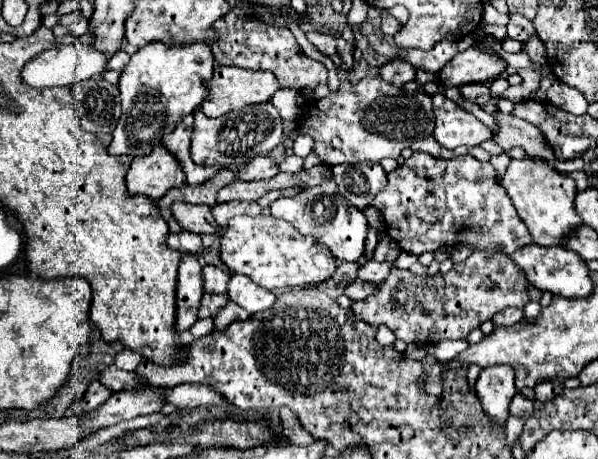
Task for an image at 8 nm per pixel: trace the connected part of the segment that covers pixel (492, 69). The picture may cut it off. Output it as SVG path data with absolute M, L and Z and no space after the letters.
M467 48L463 52L457 52L453 60L449 60L437 74L437 82L443 88L461 88L465 84L475 82L487 82L491 78L497 78L507 64L503 58L489 56L485 52L479 52L477 48Z

